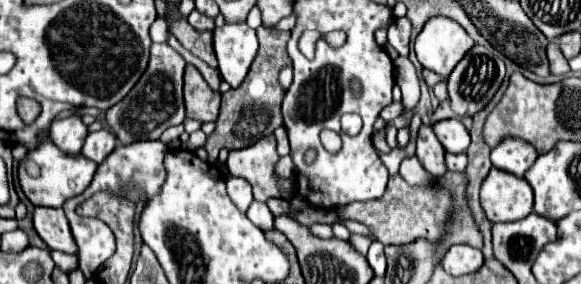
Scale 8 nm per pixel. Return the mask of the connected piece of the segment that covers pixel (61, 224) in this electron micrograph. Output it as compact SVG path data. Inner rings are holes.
M36 208L32 220L34 230L50 250L62 250L66 254L76 252L76 242L62 208Z

